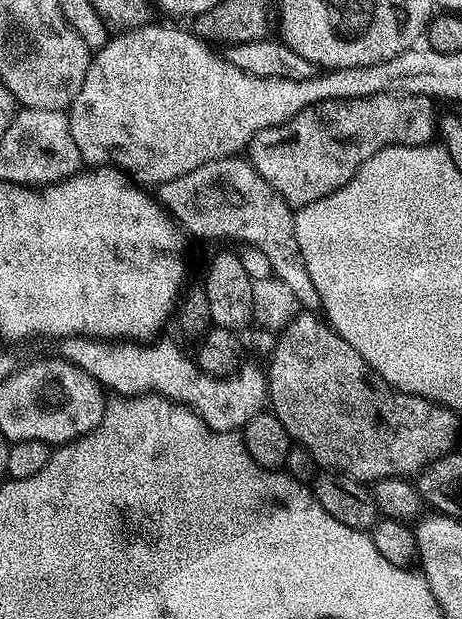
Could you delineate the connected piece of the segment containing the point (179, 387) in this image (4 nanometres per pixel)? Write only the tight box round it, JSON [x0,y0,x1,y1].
[62,338,268,432]

